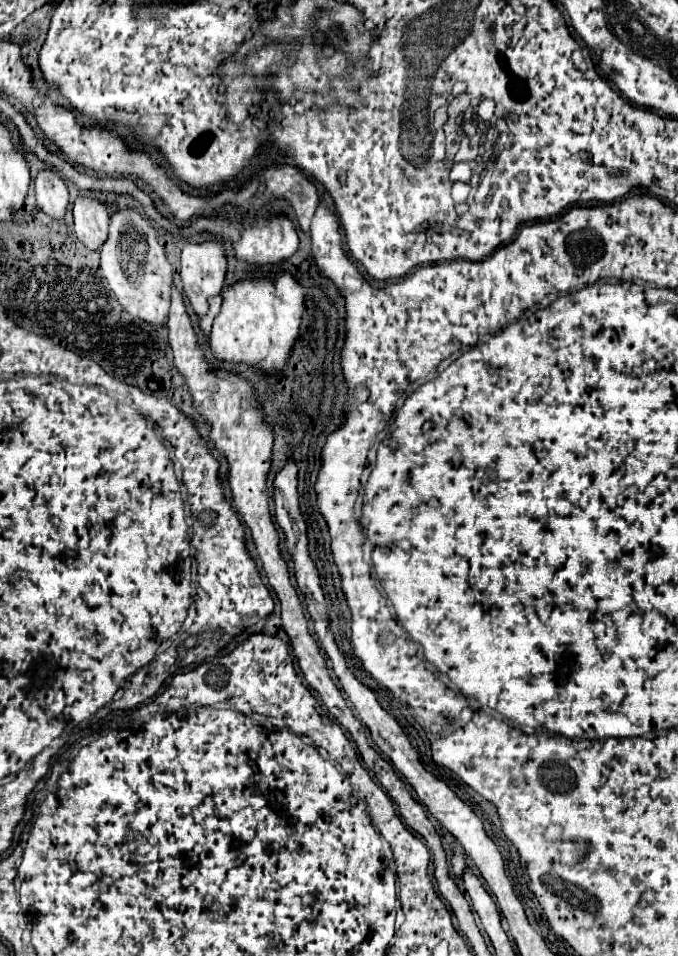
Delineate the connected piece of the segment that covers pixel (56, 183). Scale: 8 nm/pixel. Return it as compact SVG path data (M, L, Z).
M46 169L36 175L34 185L38 207L50 219L64 219L64 213L68 209L68 189L64 185L64 179L56 171Z

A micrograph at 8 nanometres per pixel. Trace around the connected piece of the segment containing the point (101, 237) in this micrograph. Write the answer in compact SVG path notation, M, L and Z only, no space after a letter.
M78 197L74 201L74 233L86 249L98 251L106 243L108 225L110 215L100 201L92 197Z

